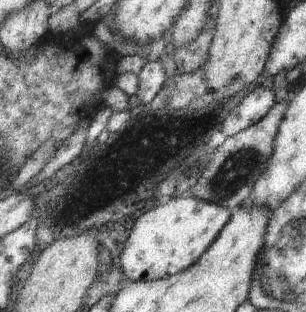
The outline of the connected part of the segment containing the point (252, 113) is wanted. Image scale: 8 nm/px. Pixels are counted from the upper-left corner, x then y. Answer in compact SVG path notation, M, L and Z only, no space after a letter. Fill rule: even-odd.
M256 83L249 94L245 94L227 113L221 124L223 136L230 137L263 118L273 104L275 96L268 85Z

